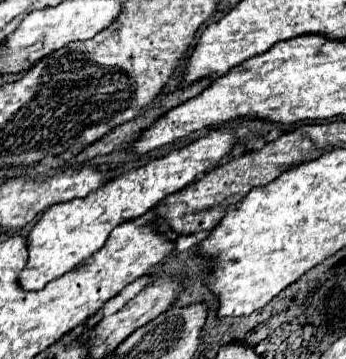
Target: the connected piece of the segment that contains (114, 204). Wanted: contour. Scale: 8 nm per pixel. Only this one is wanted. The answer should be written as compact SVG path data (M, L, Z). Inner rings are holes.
M232 129L226 131L210 131L206 137L168 153L162 159L154 159L144 167L122 173L120 177L104 183L100 189L92 191L82 199L74 199L68 203L52 205L32 227L28 235L28 263L18 275L20 287L26 291L40 291L52 279L72 271L86 257L94 255L108 239L110 231L124 221L132 221L146 211L150 211L164 197L184 189L190 185L200 173L210 171L218 165L228 151L234 147Z

